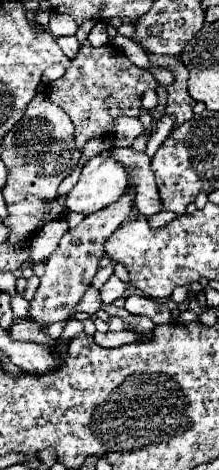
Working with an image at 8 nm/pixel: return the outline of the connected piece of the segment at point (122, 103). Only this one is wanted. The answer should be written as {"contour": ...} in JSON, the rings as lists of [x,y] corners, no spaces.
{"contour":[[[85,41],[85,45],[81,45],[77,57],[71,59],[71,65],[65,71],[65,75],[61,79],[57,79],[57,81],[47,85],[45,95],[53,103],[61,105],[63,111],[71,117],[71,121],[75,125],[75,141],[83,145],[83,143],[87,143],[91,139],[105,139],[111,133],[111,129],[113,129],[111,125],[115,125],[117,117],[121,117],[121,115],[137,115],[137,109],[139,109],[139,115],[141,115],[143,93],[147,89],[157,91],[157,87],[161,87],[161,83],[153,77],[153,73],[149,69],[141,69],[135,63],[131,63],[131,59],[123,51],[113,49],[109,45],[105,45],[105,47],[91,47]]]}

